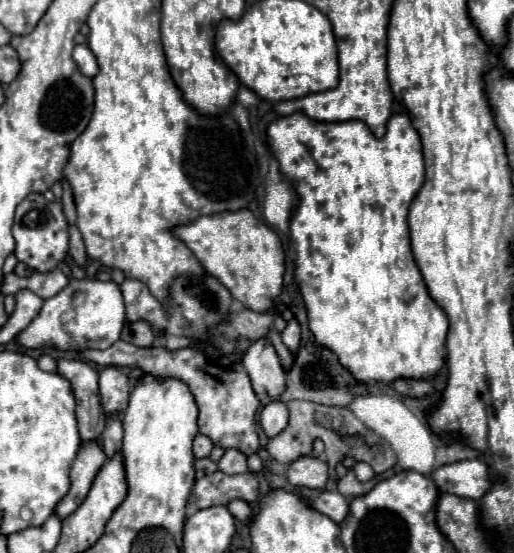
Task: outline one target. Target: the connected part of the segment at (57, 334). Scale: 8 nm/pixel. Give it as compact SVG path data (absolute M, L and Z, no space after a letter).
M70 278L64 290L44 300L40 314L16 338L26 348L54 346L60 350L78 350L78 348L104 350L120 338L124 324L126 324L126 308L120 286L116 282L98 278L84 278L84 280Z

